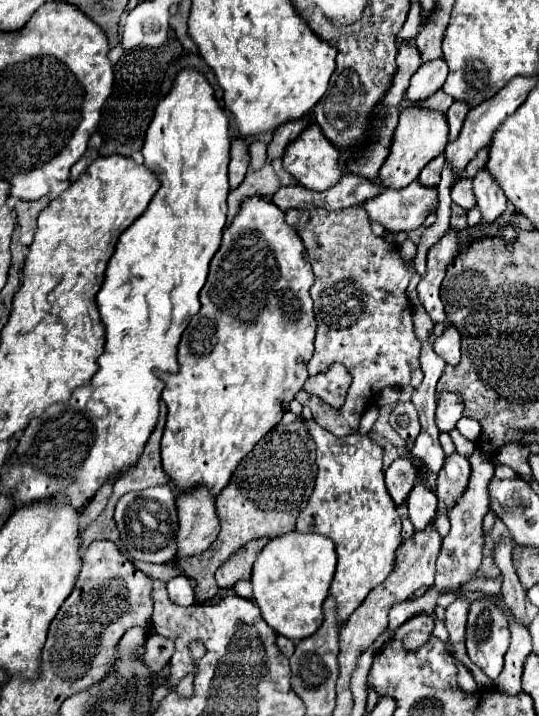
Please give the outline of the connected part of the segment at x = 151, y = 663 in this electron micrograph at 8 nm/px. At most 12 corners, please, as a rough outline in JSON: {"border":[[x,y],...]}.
{"border":[[151,634],[145,644],[145,664],[161,672],[173,656],[173,642]]}

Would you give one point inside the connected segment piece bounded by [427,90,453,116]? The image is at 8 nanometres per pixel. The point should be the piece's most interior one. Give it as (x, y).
(440, 102)

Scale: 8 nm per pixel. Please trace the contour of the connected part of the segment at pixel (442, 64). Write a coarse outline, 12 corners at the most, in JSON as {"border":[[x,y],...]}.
{"border":[[447,62],[423,64],[405,98],[415,104],[433,96],[447,78]]}

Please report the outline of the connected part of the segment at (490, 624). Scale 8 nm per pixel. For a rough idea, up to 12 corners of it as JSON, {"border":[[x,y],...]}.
{"border":[[471,604],[467,656],[491,680],[509,648],[507,618]]}

